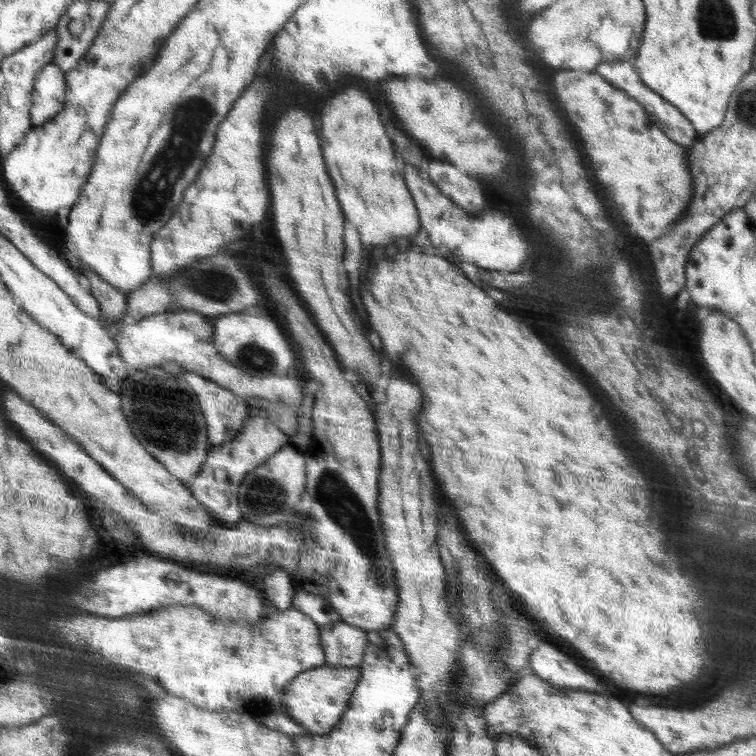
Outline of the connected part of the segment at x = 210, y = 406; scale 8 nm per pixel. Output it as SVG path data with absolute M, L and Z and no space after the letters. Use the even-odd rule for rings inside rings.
M184 370L179 376L190 384L193 394L199 400L207 424L210 447L231 441L248 420L248 402L197 372Z

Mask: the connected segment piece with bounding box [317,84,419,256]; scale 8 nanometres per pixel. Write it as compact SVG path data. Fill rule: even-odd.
M350 84L330 95L322 106L322 126L317 128L325 165L346 220L356 226L364 256L380 244L390 246L398 238L414 238L419 214L402 170L396 168L392 142L382 128L376 102L360 84Z

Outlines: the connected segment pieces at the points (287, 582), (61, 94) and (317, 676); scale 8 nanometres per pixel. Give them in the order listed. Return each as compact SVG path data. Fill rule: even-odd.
M280 569L270 571L264 577L263 583L265 584L263 590L266 592L269 604L280 612L293 608L292 599L294 599L297 585L286 571Z
M52 62L41 68L34 81L29 110L34 128L43 126L64 108L66 87L65 73L61 68Z
M327 664L296 675L281 691L278 702L286 705L284 714L290 715L296 724L316 735L327 735L338 726L348 708L349 700L361 677L360 667L329 667Z

